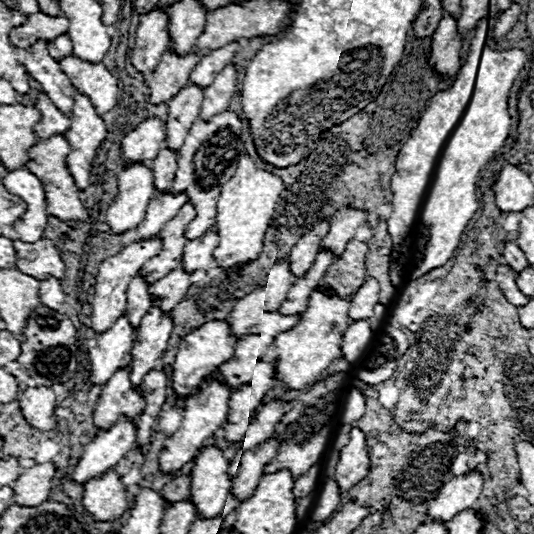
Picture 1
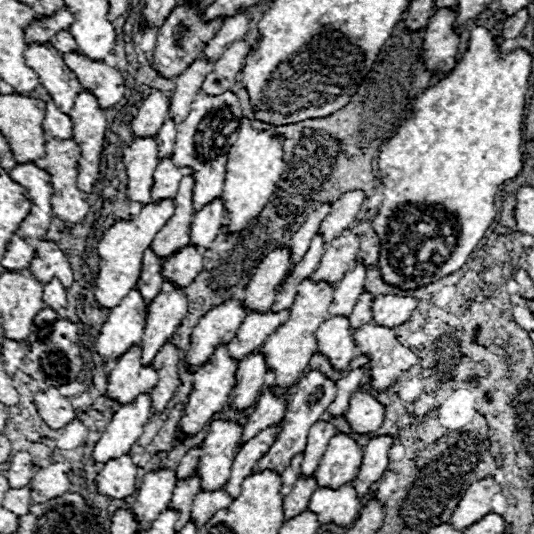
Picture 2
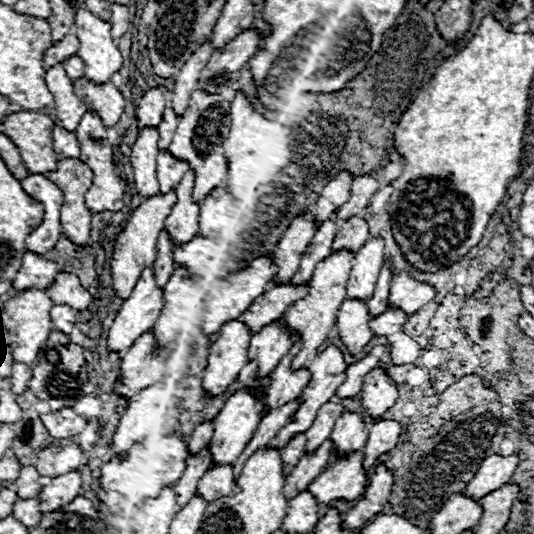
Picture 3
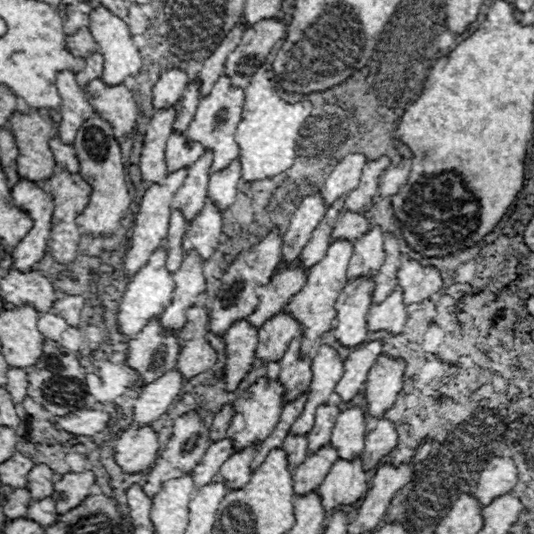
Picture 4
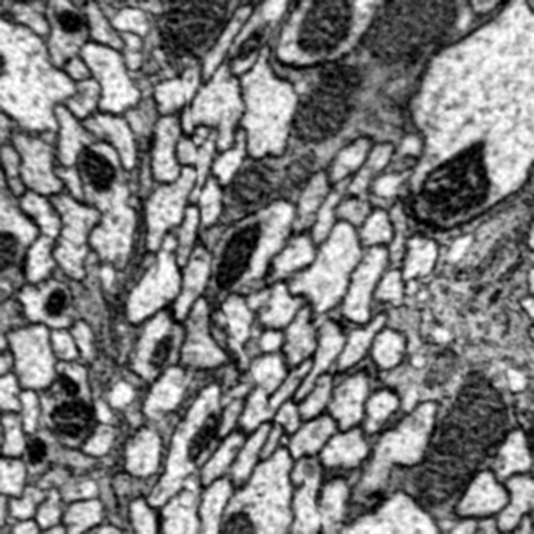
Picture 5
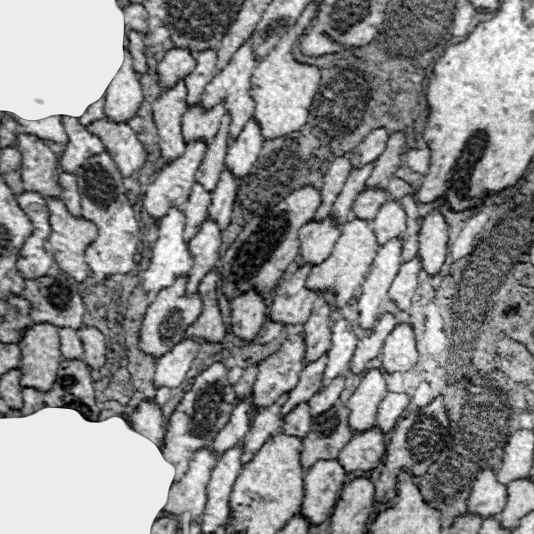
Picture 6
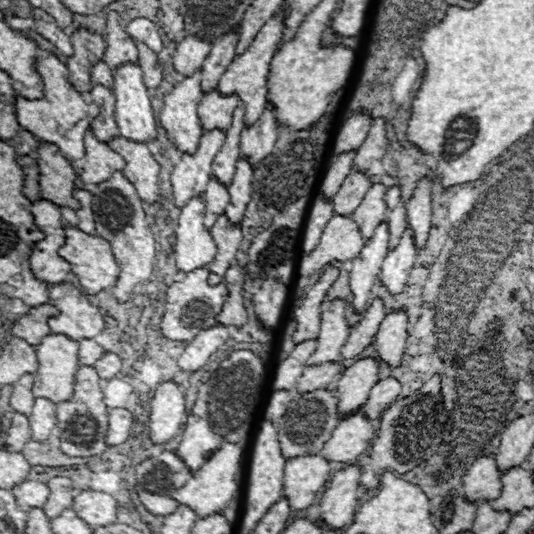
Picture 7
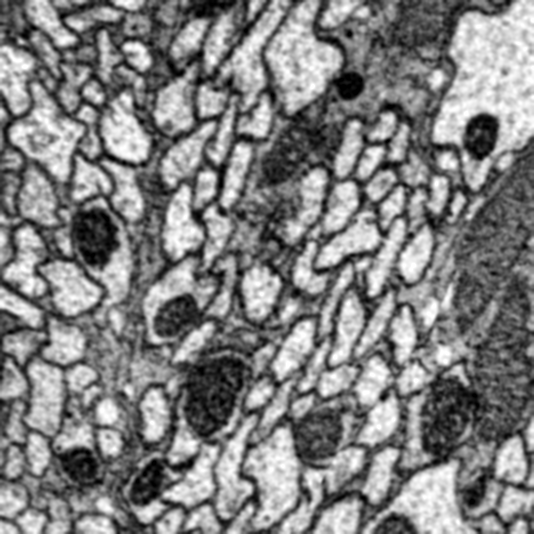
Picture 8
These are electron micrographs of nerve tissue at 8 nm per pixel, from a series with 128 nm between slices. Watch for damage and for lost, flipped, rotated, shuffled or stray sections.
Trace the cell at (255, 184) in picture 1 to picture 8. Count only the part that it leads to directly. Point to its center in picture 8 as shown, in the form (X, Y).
(301, 67)

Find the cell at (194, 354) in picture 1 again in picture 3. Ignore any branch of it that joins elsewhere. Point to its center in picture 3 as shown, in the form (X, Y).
(231, 297)

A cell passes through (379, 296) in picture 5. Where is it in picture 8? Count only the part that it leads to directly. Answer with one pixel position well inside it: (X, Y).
(418, 252)

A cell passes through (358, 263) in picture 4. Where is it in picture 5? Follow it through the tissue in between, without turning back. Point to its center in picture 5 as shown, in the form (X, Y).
(376, 231)

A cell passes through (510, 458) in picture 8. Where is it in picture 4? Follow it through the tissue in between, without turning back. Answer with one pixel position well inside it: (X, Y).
(463, 522)

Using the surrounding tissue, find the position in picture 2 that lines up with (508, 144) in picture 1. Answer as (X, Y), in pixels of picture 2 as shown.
(514, 158)

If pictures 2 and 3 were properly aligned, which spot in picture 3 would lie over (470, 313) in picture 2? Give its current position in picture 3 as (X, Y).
(474, 315)

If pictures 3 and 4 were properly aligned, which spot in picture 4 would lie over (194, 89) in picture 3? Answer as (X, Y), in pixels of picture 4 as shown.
(210, 83)

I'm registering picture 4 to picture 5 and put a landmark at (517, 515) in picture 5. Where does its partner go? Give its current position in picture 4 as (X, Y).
(506, 528)

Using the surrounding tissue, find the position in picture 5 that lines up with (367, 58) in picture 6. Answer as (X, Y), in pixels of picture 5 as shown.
(358, 50)

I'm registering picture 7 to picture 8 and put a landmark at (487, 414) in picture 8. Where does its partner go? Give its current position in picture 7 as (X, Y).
(468, 420)

